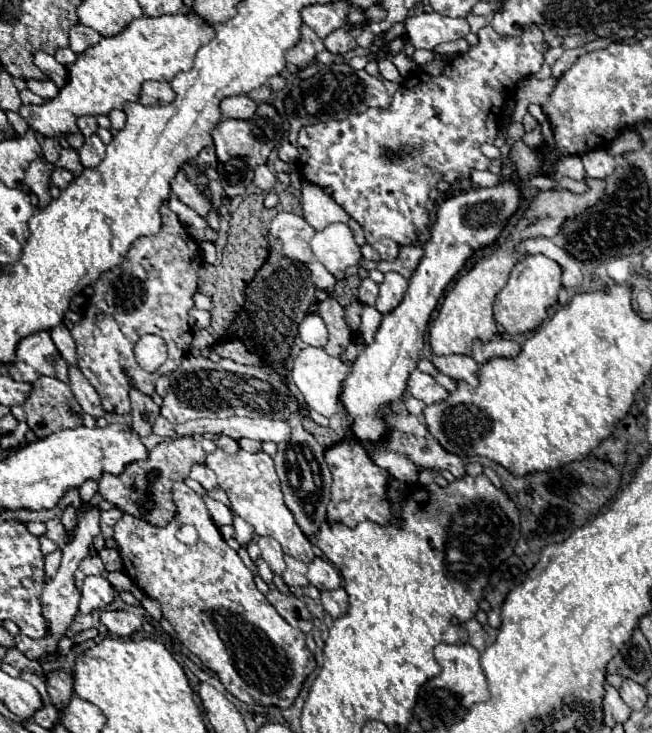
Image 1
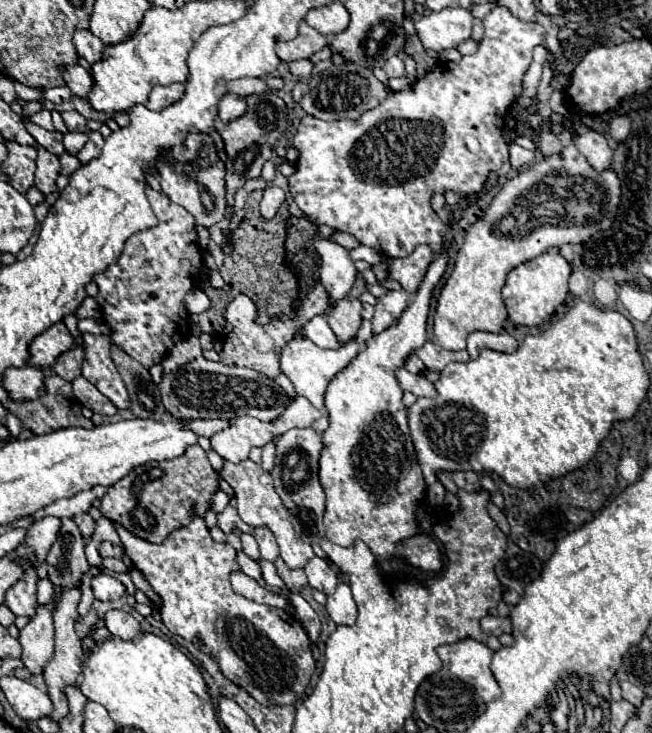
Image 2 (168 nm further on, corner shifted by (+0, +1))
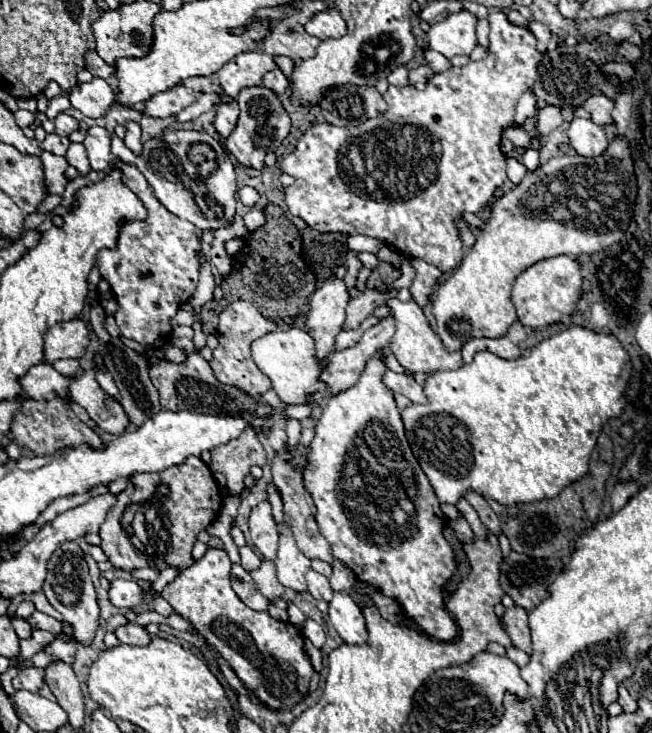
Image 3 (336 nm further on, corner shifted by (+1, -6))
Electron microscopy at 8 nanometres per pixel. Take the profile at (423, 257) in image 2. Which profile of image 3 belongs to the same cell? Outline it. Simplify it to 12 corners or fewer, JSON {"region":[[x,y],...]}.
{"region":[[414,258],[416,268],[410,292],[424,308],[442,272],[428,262]]}

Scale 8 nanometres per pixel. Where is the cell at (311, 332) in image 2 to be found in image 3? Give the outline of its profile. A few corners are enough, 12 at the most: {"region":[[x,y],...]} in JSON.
{"region":[[368,316],[356,330],[336,336],[336,350],[354,346],[380,318]]}

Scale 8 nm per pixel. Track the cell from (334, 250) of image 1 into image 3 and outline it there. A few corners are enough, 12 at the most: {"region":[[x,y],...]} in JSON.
{"region":[[328,278],[310,298],[304,332],[316,360],[334,352],[350,296],[344,280]]}

